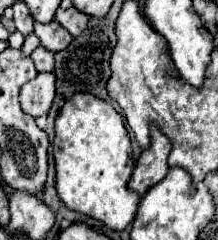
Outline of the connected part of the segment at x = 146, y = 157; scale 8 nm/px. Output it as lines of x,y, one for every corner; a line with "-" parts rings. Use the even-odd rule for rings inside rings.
151,126
151,144
147,150
141,152
137,166
133,170
133,176
129,180
129,188
135,190
139,196
143,196
153,184
165,178
169,166
167,156
171,152
171,142
157,126

